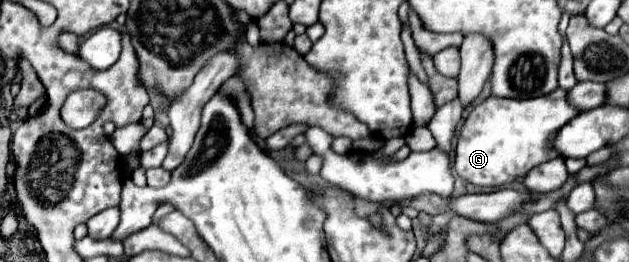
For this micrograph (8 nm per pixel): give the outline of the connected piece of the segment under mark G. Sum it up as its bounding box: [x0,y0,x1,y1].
[455,88,579,186]

